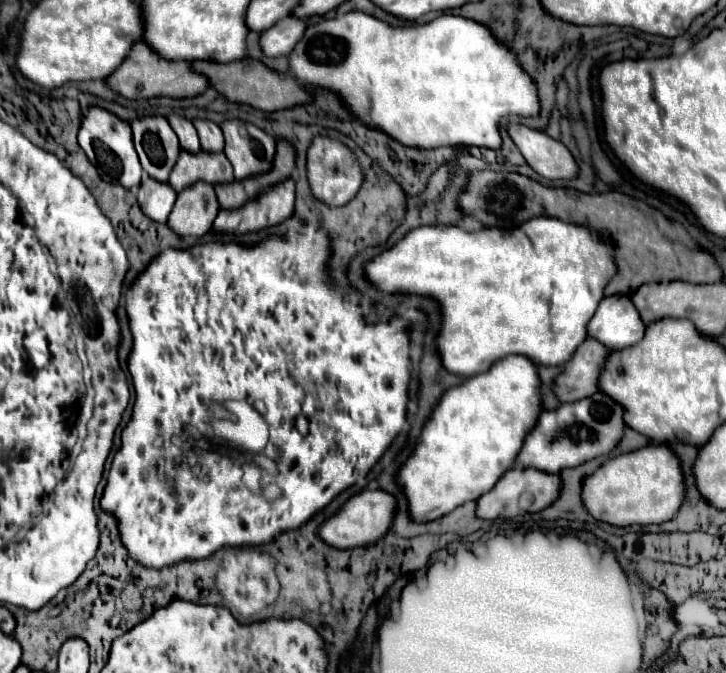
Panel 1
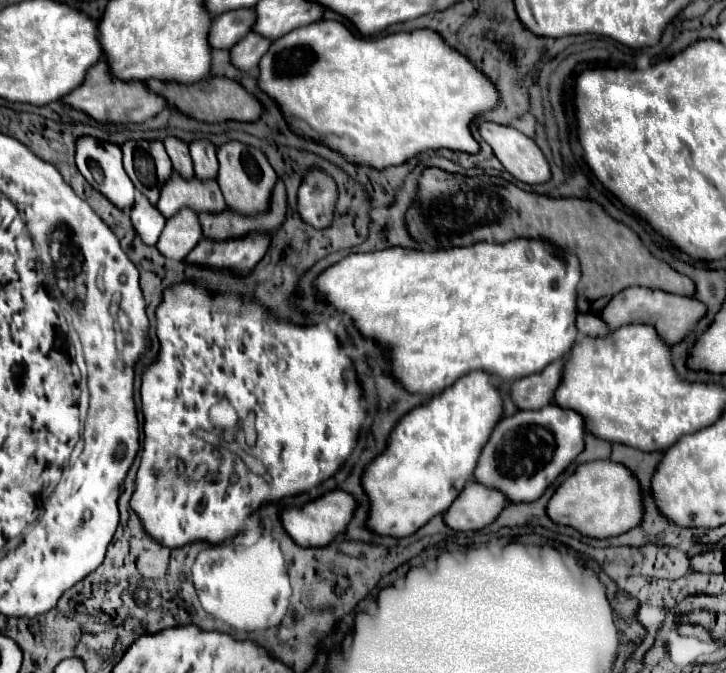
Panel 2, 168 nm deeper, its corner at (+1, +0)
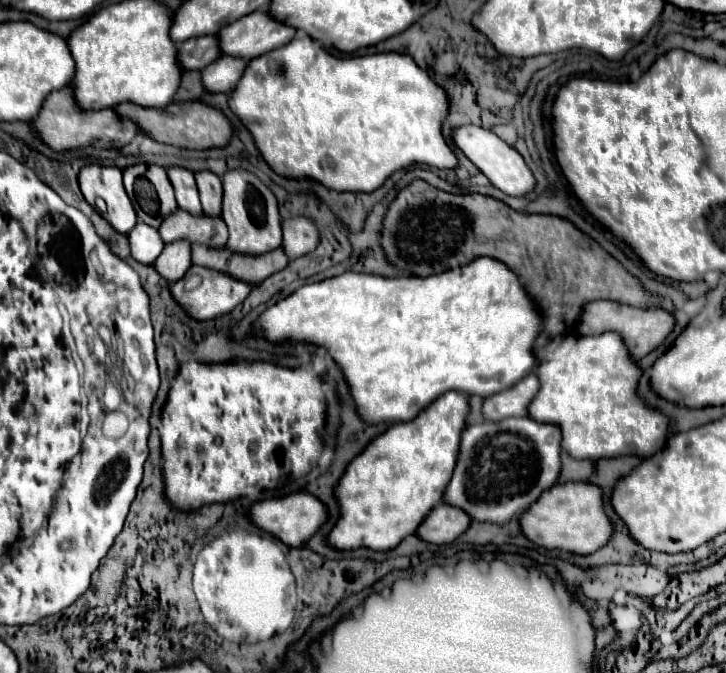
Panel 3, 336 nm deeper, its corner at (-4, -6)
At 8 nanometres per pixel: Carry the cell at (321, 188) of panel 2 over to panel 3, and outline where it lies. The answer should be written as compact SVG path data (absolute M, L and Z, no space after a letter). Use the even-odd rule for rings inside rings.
M305 217L289 219L289 221L283 221L281 227L283 227L281 247L289 261L311 253L319 243L319 233L311 219L305 219Z

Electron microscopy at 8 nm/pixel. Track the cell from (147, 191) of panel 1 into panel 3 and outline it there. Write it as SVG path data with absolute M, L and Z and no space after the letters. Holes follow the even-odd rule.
M137 221L135 229L127 235L127 239L131 245L131 257L137 263L153 265L165 247L163 241L159 239L159 231L153 227L147 227L143 221Z

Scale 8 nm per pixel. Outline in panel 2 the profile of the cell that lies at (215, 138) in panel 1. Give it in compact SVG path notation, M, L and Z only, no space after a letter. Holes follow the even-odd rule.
M196 139L190 143L190 155L194 161L194 173L198 179L212 179L218 173L216 147L208 139Z

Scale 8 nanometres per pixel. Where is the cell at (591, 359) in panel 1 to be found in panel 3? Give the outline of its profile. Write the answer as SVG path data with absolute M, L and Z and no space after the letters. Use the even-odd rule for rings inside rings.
M533 373L515 383L511 389L495 393L483 401L483 417L487 421L499 421L507 417L525 417L527 405L535 397L539 381Z

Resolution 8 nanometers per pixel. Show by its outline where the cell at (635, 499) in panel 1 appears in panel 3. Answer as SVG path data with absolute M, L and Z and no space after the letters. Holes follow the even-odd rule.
M571 481L571 483L555 483L551 489L543 491L539 501L535 501L523 515L519 515L521 533L539 547L545 549L561 549L575 555L591 555L603 545L607 545L613 525L603 513L603 497L601 489L589 483Z

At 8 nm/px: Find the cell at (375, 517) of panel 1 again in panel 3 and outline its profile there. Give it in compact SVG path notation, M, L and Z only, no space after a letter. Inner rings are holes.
M291 493L291 495L285 495L285 497L273 497L273 499L255 501L247 509L247 517L251 519L251 523L255 527L275 535L285 545L301 547L325 523L327 509L325 509L325 505L317 497L313 497L309 493Z

